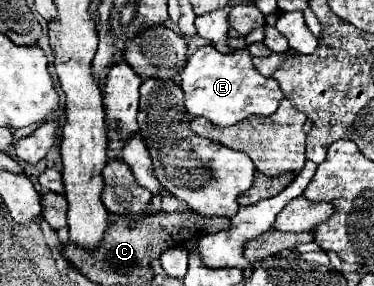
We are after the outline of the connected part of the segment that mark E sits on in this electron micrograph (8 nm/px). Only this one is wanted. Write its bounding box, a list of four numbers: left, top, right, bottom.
[182,45,284,127]

